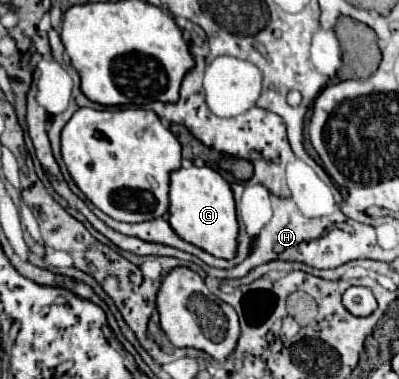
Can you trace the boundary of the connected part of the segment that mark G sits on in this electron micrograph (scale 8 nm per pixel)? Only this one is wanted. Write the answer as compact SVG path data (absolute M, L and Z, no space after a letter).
M180 167L170 175L170 219L172 229L214 257L230 259L238 249L238 221L228 181L210 167Z

